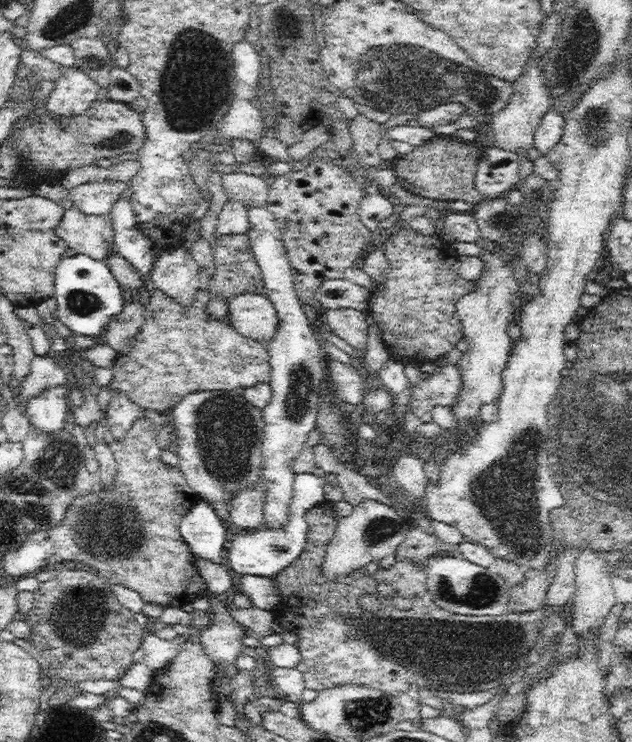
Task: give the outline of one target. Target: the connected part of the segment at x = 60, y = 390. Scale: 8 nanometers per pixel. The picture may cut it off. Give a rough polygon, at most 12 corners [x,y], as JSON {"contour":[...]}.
{"contour":[[71,384],[40,392],[24,411],[38,433],[60,432],[71,419]]}

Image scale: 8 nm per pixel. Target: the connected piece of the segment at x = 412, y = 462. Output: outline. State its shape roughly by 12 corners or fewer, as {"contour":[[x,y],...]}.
{"contour":[[404,454],[391,478],[411,498],[424,498],[429,482],[424,460]]}

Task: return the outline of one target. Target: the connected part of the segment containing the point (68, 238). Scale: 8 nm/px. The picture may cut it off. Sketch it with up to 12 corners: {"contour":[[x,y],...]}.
{"contour":[[64,211],[56,234],[79,254],[114,251],[110,214]]}

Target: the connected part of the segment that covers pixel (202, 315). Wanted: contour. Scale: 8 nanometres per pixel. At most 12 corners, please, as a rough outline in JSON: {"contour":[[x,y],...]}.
{"contour":[[150,293],[110,386],[169,413],[189,393],[269,382],[267,348]]}

